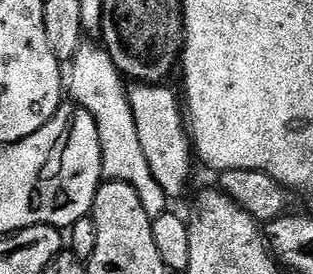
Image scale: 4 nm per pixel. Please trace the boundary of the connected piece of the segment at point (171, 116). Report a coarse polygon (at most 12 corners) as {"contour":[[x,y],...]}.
{"contour":[[164,84],[129,100],[147,165],[166,196],[194,154],[181,103]]}

